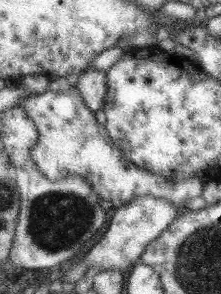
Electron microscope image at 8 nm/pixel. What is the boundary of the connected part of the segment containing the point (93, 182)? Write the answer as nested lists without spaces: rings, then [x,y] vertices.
[[[76,87],[70,88],[68,92],[47,89],[43,95],[32,95],[20,100],[16,107],[24,108],[37,127],[40,139],[37,147],[31,148],[32,162],[36,162],[36,168],[51,182],[68,176],[83,177],[100,198],[112,201],[114,208],[128,204],[135,197],[152,195],[171,201],[183,212],[188,201],[202,193],[205,180],[198,177],[174,180],[154,175],[124,158],[121,149],[108,135],[105,124],[101,124],[95,111],[85,105]]]

